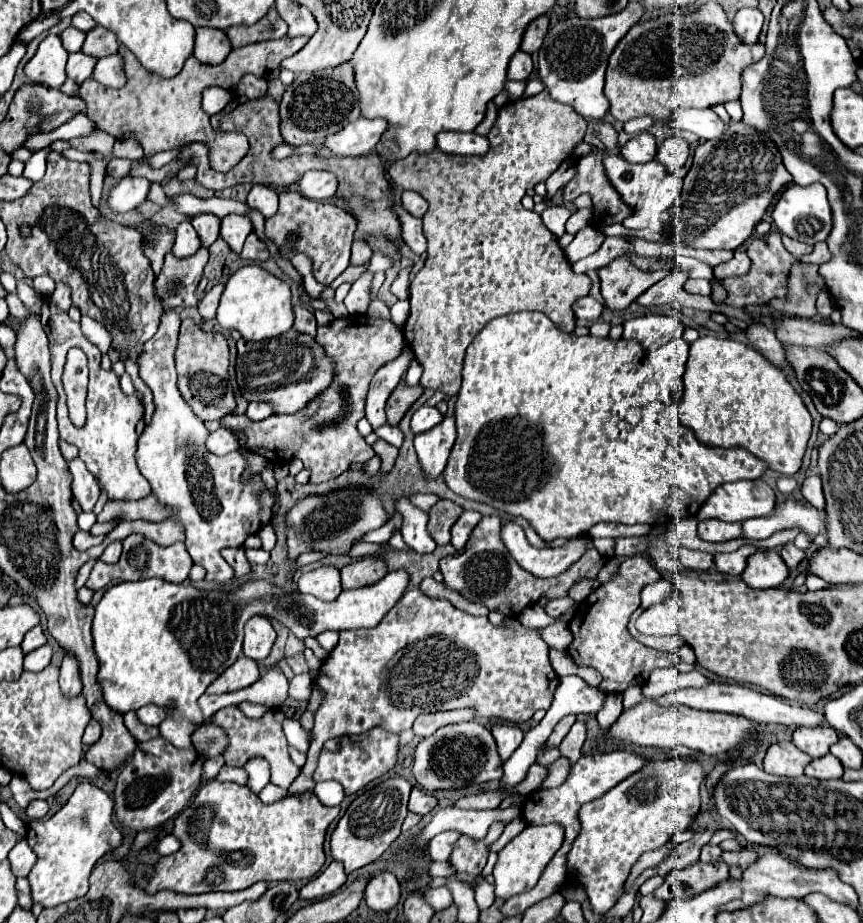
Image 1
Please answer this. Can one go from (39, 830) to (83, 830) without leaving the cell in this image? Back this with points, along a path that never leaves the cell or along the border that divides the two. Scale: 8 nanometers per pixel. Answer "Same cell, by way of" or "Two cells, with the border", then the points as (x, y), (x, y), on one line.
Same cell, by way of (51, 833)

